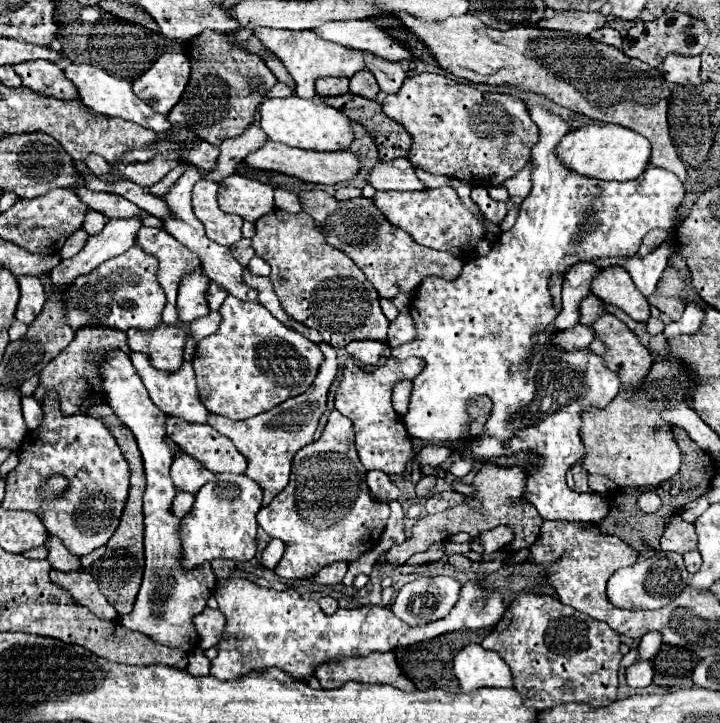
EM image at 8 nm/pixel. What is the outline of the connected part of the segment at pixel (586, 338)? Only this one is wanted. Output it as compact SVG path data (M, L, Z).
M578 323L572 329L558 331L552 345L556 345L558 349L564 349L564 351L576 351L576 349L586 349L592 341L594 341L594 331L590 327Z

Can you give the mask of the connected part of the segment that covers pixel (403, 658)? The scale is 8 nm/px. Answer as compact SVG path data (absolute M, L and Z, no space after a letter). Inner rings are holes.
M480 629L480 631L456 631L456 633L446 633L442 637L436 637L432 641L424 641L424 643L416 643L404 649L396 649L396 659L400 669L404 671L404 675L418 687L418 689L428 689L428 687L440 687L440 689L448 689L452 693L460 691L460 685L456 681L456 675L452 671L452 661L456 651L464 649L464 645L470 643L478 643L482 641L486 635L490 633L490 629Z

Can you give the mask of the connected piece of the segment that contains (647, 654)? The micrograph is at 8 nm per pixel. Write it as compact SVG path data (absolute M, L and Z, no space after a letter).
M656 631L652 633L646 633L638 645L638 661L646 661L646 659L652 659L662 647L662 639Z

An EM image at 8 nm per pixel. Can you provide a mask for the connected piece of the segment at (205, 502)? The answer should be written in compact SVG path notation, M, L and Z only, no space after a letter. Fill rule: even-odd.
M222 473L214 481L206 483L194 499L192 511L180 521L180 567L184 571L196 569L204 561L232 559L250 561L256 555L256 513L262 507L262 489L246 475Z

